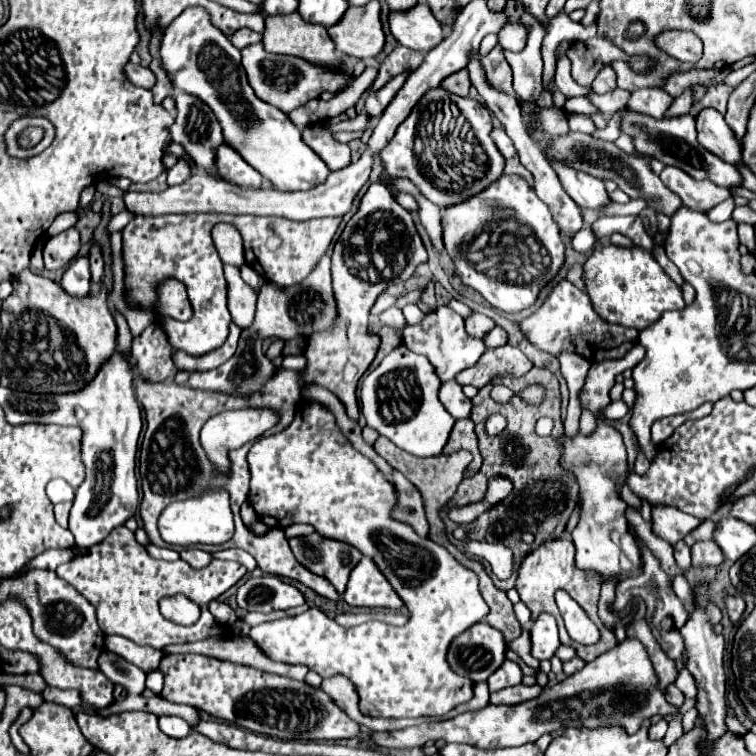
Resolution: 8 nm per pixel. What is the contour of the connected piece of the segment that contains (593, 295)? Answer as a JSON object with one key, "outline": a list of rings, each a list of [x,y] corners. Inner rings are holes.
{"outline":[[[613,244],[599,246],[599,250],[593,250],[589,260],[583,264],[583,282],[595,312],[605,322],[643,330],[665,310],[685,308],[681,288],[663,272],[651,252],[641,248],[619,248]]]}

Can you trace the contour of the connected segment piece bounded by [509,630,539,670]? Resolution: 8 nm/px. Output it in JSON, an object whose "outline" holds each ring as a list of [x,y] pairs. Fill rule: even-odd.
{"outline":[[[523,630],[521,636],[515,638],[515,640],[509,644],[509,648],[511,648],[513,652],[517,652],[517,654],[523,658],[523,662],[529,664],[533,670],[539,670],[539,662],[529,654],[529,632],[527,632],[527,630]]]}

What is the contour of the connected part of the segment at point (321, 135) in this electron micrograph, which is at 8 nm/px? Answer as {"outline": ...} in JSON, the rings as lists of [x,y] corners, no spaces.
{"outline":[[[321,120],[317,124],[303,128],[303,142],[327,164],[329,170],[341,170],[351,164],[351,154],[347,144],[339,144],[331,130],[327,120]]]}

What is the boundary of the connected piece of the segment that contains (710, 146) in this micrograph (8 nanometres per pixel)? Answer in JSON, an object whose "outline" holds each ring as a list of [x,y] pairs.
{"outline":[[[703,108],[697,114],[697,142],[709,152],[717,154],[731,166],[745,166],[741,156],[741,142],[735,132],[727,128],[723,114],[713,108]]]}

